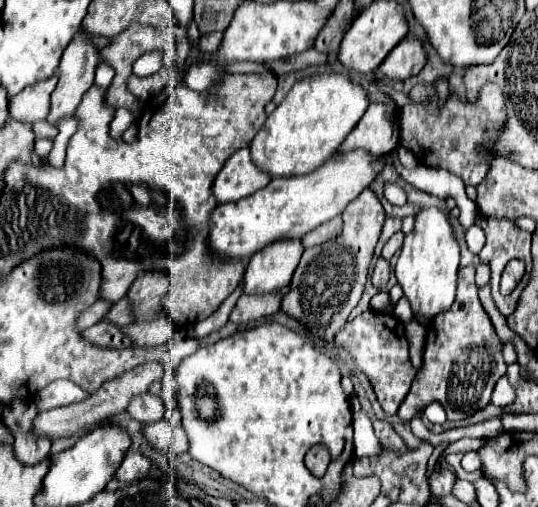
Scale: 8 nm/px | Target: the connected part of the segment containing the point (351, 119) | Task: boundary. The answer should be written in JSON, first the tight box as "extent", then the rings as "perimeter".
{"extent":[251,71,369,177],"perimeter":[[[325,71],[305,77],[293,85],[283,103],[267,117],[251,143],[251,157],[259,169],[265,169],[273,177],[307,175],[337,153],[369,103],[367,89],[345,73]]]}

